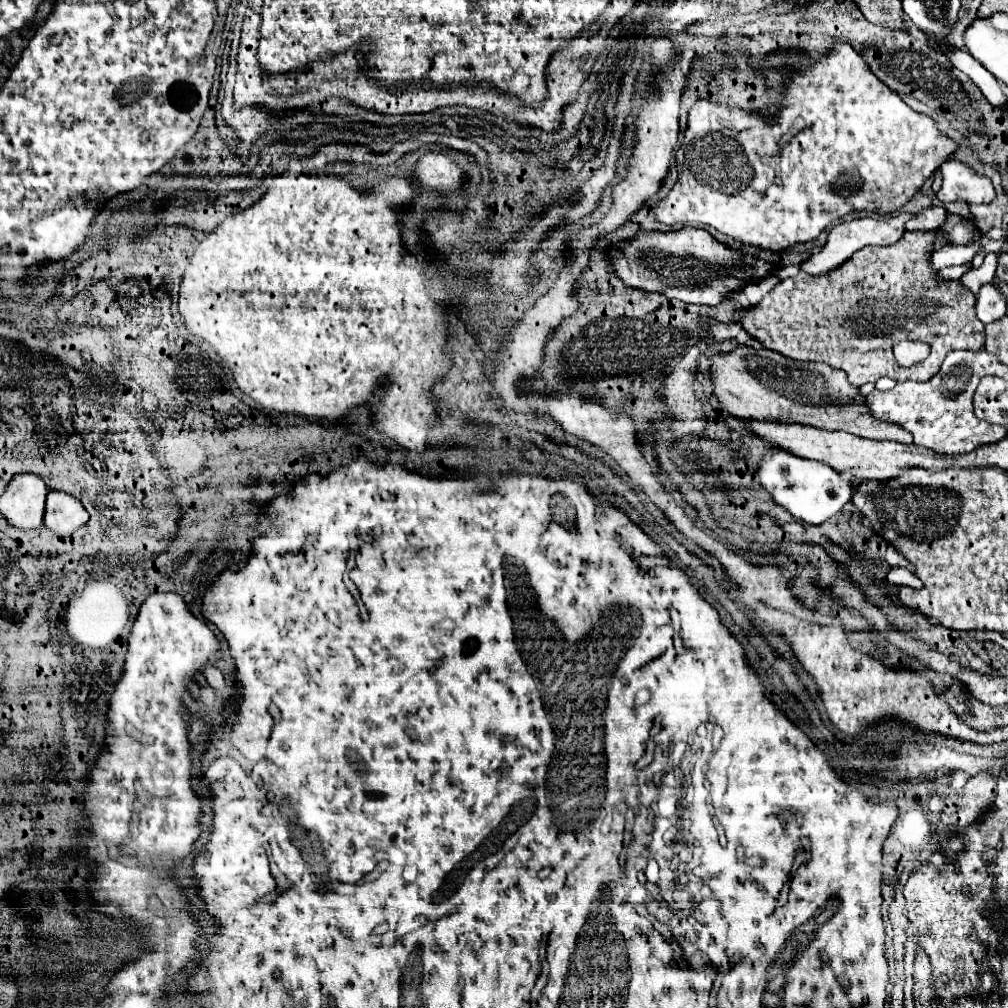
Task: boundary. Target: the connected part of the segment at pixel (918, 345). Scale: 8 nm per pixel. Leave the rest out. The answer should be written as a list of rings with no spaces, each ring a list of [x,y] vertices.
[[[900,341],[894,345],[894,357],[898,365],[912,367],[922,363],[930,355],[930,345],[924,341]]]

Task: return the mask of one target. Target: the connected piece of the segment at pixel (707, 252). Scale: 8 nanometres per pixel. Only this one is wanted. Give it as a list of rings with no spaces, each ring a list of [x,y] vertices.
[[[684,227],[668,233],[638,231],[634,239],[608,247],[606,261],[626,287],[660,293],[684,303],[704,305],[718,305],[728,291],[742,289],[748,283],[758,283],[760,279],[774,273],[770,263],[732,251],[714,241],[708,231],[694,227]]]

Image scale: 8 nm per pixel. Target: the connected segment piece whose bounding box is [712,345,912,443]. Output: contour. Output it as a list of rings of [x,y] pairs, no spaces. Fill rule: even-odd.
[[[738,345],[730,353],[716,353],[712,363],[712,385],[720,407],[742,419],[778,419],[784,423],[802,423],[828,431],[846,431],[866,439],[892,439],[898,443],[912,443],[912,435],[900,425],[876,421],[864,409],[864,397],[858,387],[844,381],[844,371],[826,363],[800,363],[782,357],[776,351],[754,349]]]

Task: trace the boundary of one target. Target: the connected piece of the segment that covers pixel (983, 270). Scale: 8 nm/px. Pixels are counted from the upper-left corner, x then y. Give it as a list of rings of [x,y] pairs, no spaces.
[[[988,253],[988,255],[984,257],[984,263],[982,263],[978,269],[970,269],[970,271],[966,271],[966,275],[960,277],[960,283],[976,295],[982,285],[990,283],[992,275],[996,273],[998,257],[1000,257],[1000,255],[1002,255],[1002,253]]]

